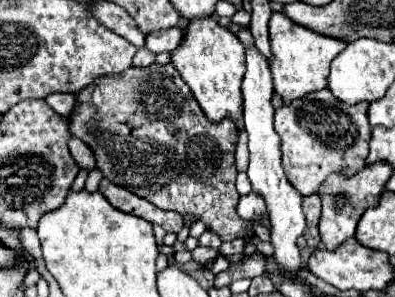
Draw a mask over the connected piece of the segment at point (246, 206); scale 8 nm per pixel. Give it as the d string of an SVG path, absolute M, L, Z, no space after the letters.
M249 193L249 195L243 195L237 203L237 215L245 221L253 221L257 217L263 217L265 215L265 201L261 199L261 195L257 193Z

